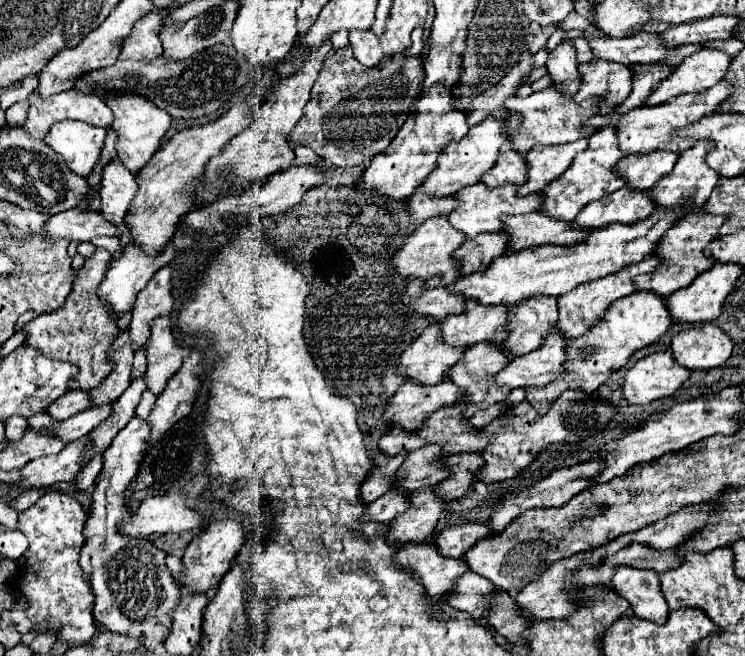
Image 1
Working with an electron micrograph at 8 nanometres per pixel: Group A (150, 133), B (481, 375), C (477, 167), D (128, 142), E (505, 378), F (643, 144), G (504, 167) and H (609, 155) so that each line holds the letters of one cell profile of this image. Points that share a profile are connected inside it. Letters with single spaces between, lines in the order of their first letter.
A D
B
C
E
F
G
H

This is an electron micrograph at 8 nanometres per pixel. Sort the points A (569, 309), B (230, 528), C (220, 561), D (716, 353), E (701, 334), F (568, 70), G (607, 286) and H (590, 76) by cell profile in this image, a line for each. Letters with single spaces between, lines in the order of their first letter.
A G
B C
D E
F
H

